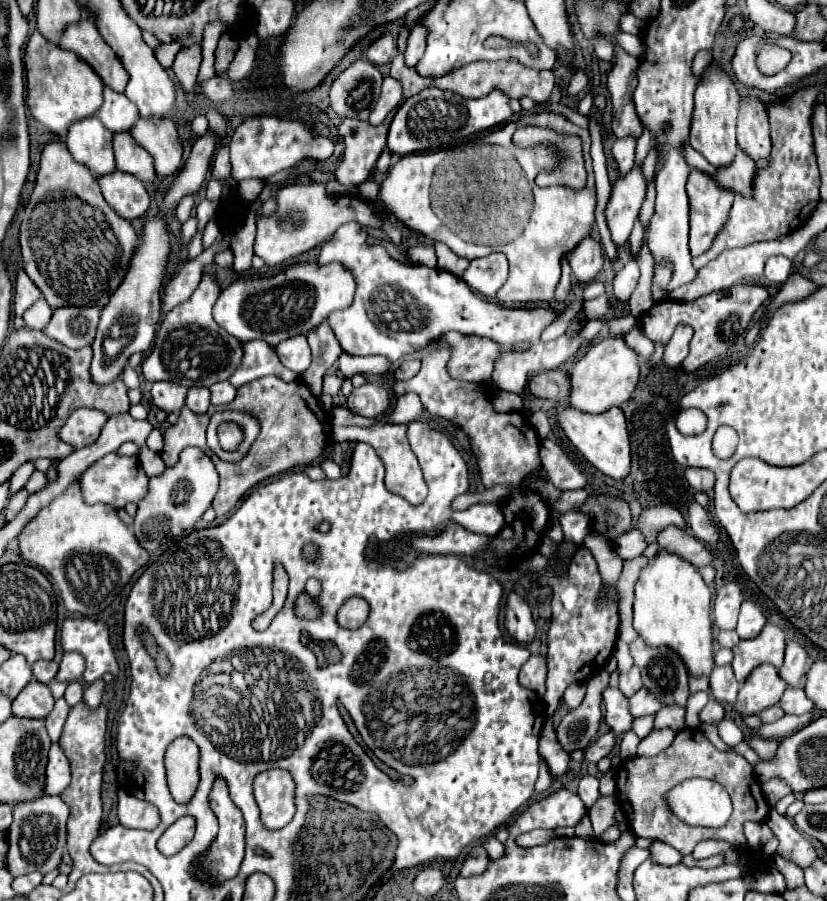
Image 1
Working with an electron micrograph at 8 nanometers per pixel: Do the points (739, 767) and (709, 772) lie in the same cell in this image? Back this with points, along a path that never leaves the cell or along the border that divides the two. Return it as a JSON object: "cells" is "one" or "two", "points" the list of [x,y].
{"cells":"one","points":[[724,767]]}

